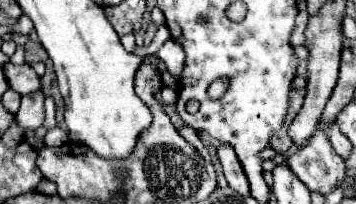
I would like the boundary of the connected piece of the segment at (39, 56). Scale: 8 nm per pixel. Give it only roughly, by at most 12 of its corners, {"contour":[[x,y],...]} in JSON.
{"contour":[[28,41],[26,61],[46,61],[46,49],[38,41]]}

